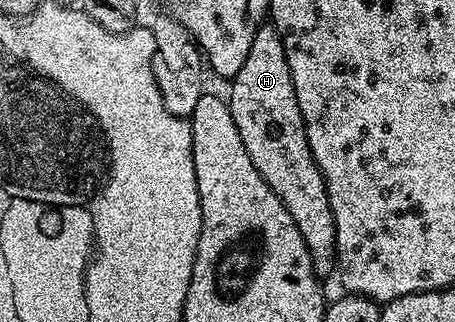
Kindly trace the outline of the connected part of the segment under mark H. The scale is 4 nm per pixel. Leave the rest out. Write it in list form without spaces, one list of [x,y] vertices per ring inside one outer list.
[[[261,25],[254,35],[250,55],[246,55],[246,63],[242,63],[242,71],[231,78],[230,85],[232,97],[227,98],[228,109],[238,135],[242,135],[250,163],[258,167],[258,175],[262,175],[270,191],[282,199],[286,211],[290,211],[290,219],[294,219],[298,231],[302,231],[314,271],[318,275],[331,274],[336,268],[334,211],[330,211],[324,176],[306,139],[302,111],[286,63],[286,51],[275,25]]]

